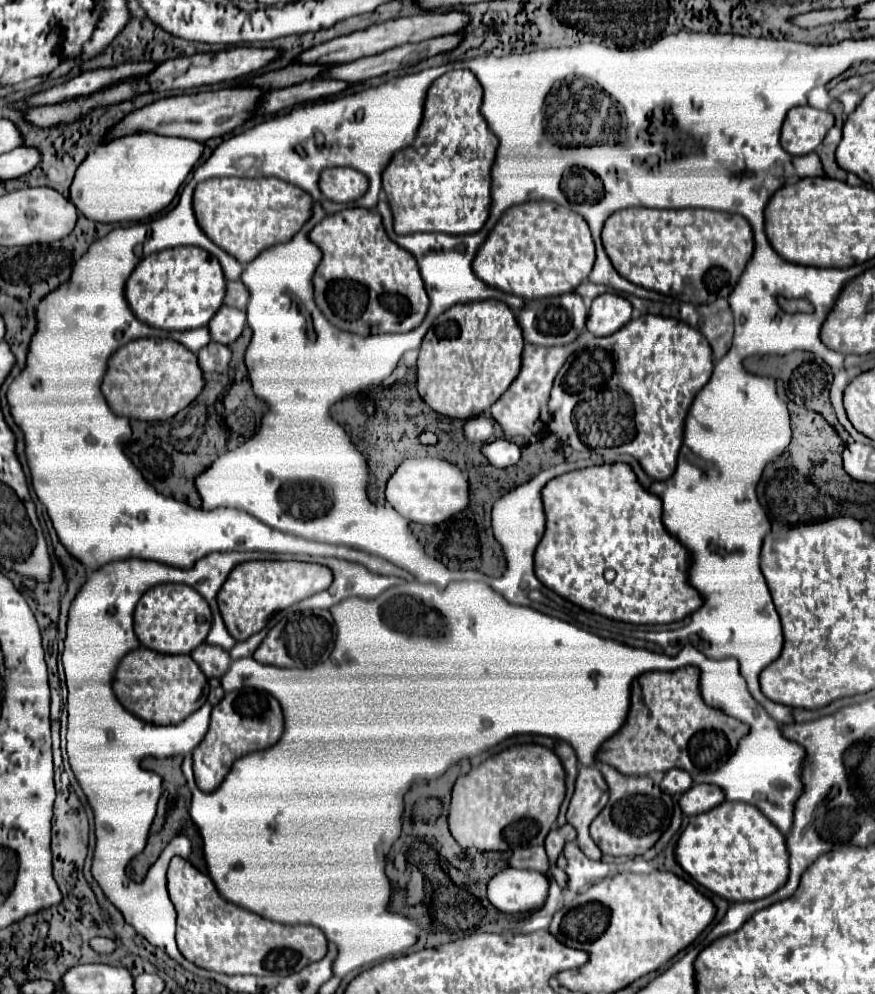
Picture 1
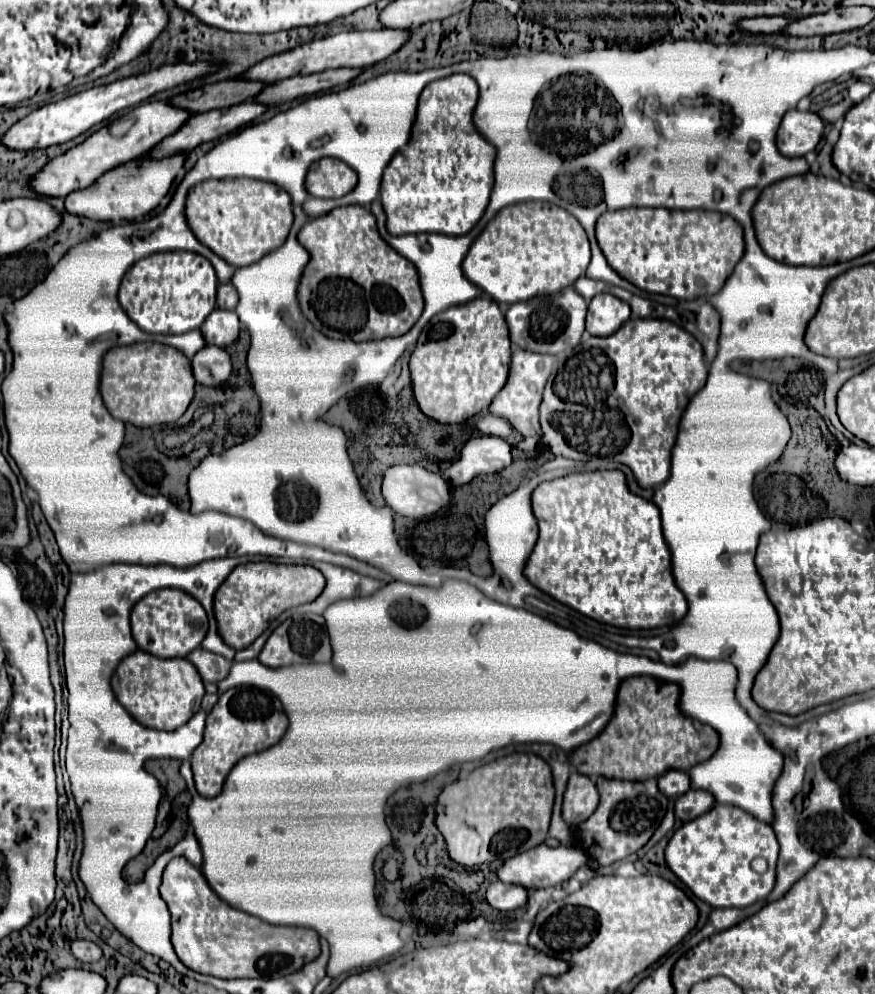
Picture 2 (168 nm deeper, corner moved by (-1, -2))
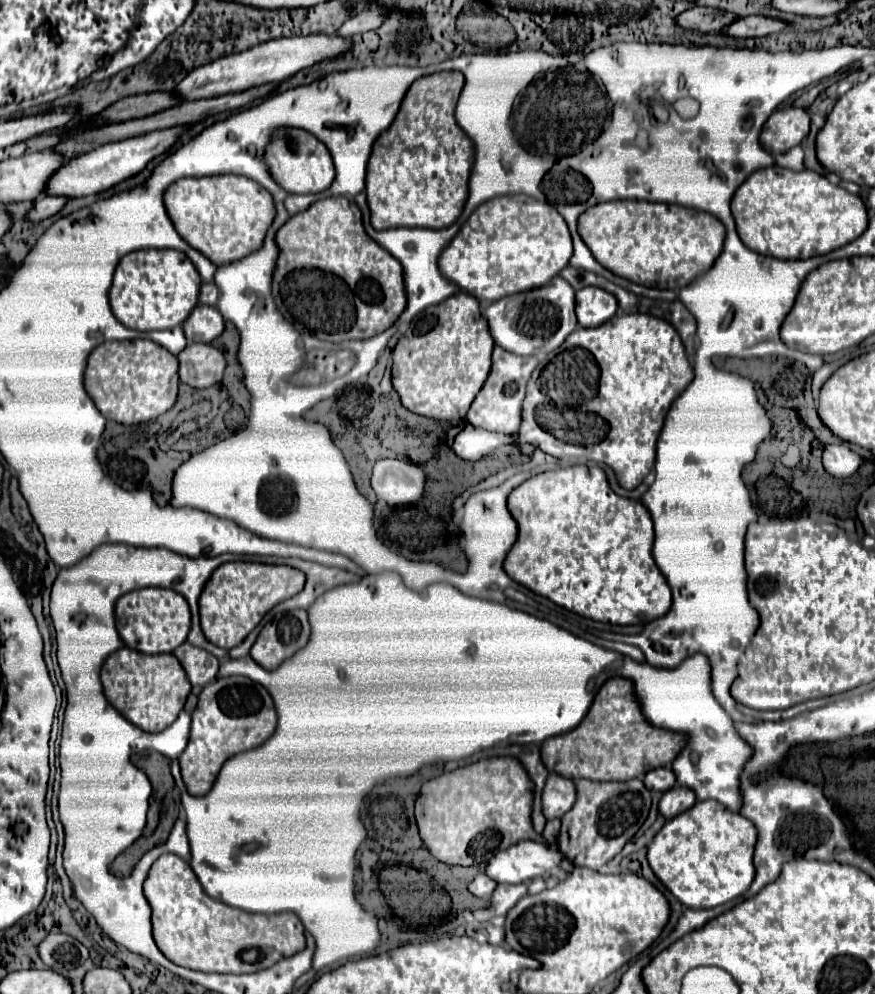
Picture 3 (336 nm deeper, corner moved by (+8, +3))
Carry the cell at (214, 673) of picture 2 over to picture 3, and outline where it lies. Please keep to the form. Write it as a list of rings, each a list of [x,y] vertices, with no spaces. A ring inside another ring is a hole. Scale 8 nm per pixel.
[[[184,642],[182,646],[178,646],[174,650],[174,656],[182,662],[182,666],[184,666],[184,670],[188,674],[188,680],[192,682],[192,686],[206,686],[218,674],[220,662],[216,660],[216,656],[212,656],[206,650],[196,648],[196,646],[188,644],[188,642]]]

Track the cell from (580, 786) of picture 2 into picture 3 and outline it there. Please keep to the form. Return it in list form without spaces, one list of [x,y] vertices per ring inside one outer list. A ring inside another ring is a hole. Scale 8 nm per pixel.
[[[550,774],[542,792],[542,810],[548,820],[562,818],[570,806],[574,806],[576,790],[574,782],[570,778],[558,778],[556,774]]]

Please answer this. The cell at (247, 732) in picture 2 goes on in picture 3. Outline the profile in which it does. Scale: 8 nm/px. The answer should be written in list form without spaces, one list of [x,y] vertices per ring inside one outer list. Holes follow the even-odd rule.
[[[246,676],[216,678],[200,692],[198,706],[192,712],[190,740],[180,756],[182,778],[188,792],[194,796],[206,794],[212,788],[222,764],[230,756],[260,746],[272,736],[274,730],[276,710],[272,696],[264,686],[252,682]]]

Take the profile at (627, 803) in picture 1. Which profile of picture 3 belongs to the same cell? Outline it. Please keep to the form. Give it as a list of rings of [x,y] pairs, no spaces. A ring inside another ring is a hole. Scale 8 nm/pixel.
[[[638,778],[628,782],[578,780],[576,790],[576,804],[562,818],[560,848],[572,864],[600,870],[600,866],[608,864],[644,824],[650,810],[650,790]]]

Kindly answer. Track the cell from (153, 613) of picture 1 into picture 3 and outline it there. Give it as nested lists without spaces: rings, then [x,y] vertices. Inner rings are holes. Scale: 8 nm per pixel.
[[[142,588],[124,594],[116,602],[116,630],[124,644],[132,650],[144,652],[144,654],[162,654],[172,652],[182,642],[186,642],[186,636],[190,632],[192,614],[188,602],[182,598],[182,594],[166,588]]]

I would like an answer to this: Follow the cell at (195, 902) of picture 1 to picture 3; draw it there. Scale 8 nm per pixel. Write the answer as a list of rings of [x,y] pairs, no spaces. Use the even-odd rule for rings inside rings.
[[[162,854],[150,868],[144,882],[144,896],[152,906],[152,928],[154,940],[162,954],[178,966],[220,972],[220,974],[250,974],[266,970],[282,958],[294,956],[306,948],[304,926],[292,912],[262,916],[250,914],[238,908],[230,908],[220,900],[210,898],[190,864],[176,854]],[[252,950],[254,954],[242,954]]]

